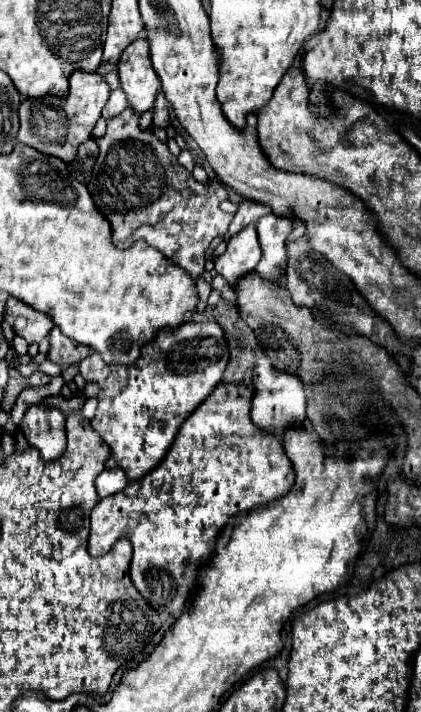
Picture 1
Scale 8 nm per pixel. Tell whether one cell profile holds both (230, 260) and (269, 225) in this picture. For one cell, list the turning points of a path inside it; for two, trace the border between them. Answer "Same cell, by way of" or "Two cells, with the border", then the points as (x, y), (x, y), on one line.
Two cells, with the border (254, 271), (254, 268), (259, 264), (260, 258), (262, 257), (261, 244), (255, 226)

